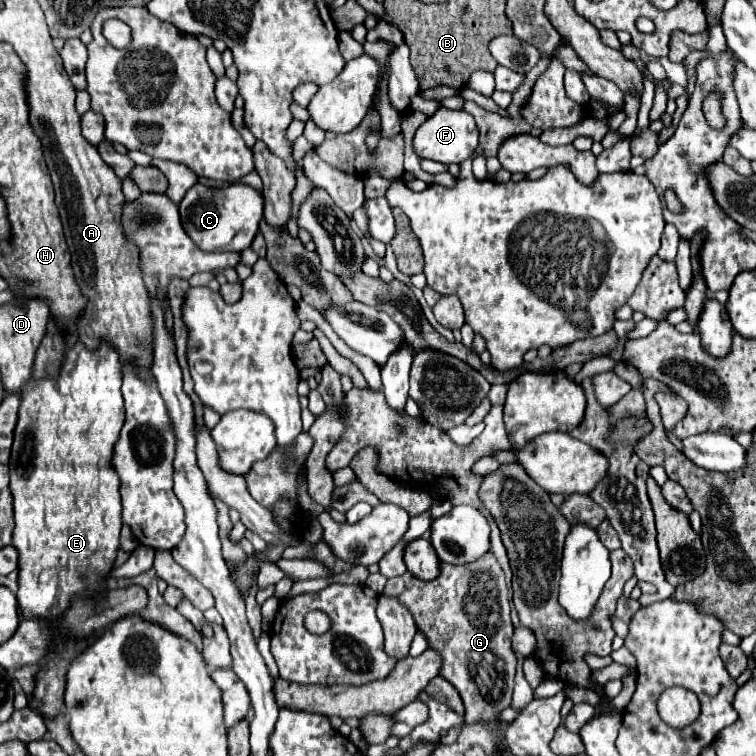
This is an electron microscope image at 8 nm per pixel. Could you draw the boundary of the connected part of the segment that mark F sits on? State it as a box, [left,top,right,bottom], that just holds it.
[413,107,477,165]

